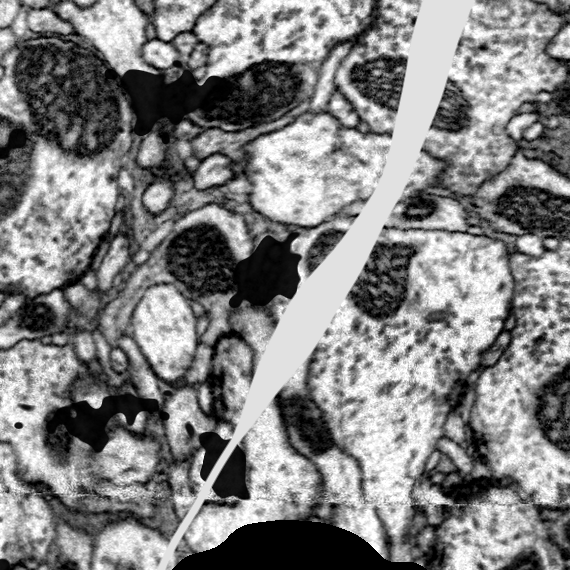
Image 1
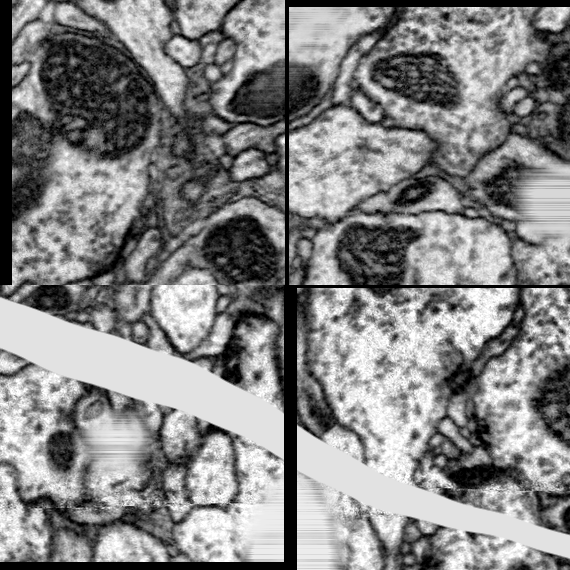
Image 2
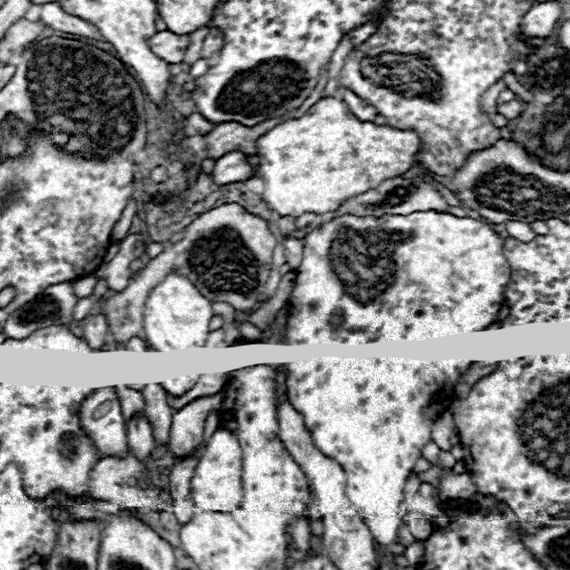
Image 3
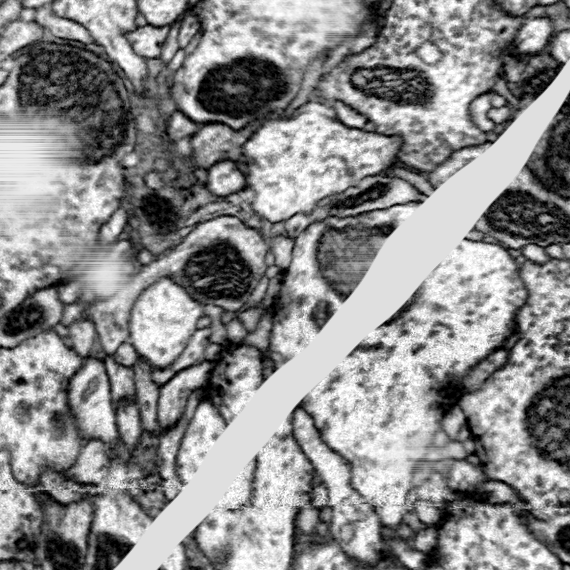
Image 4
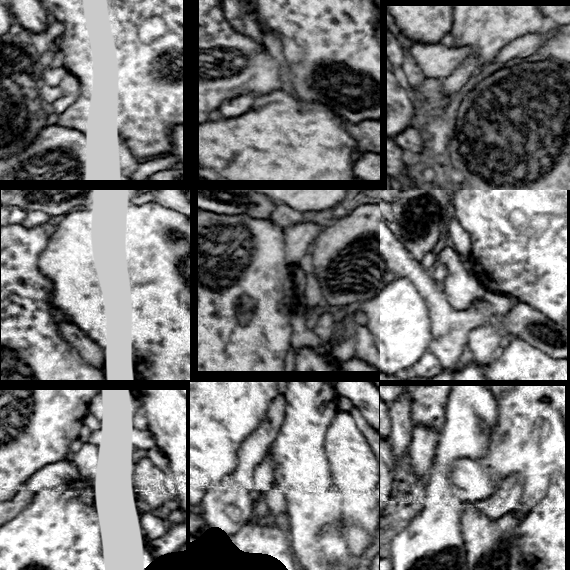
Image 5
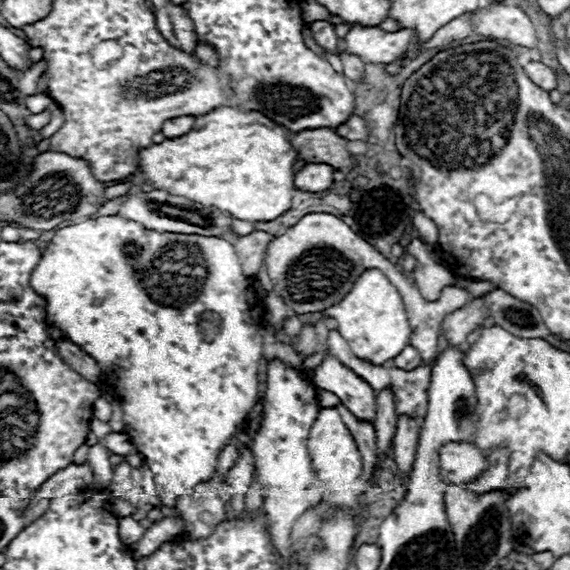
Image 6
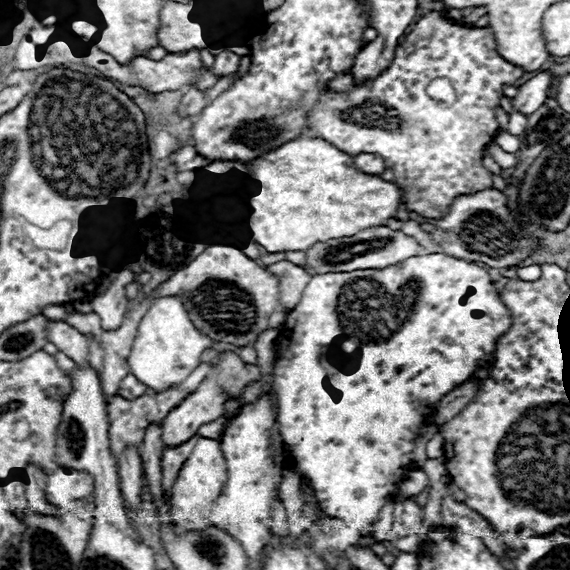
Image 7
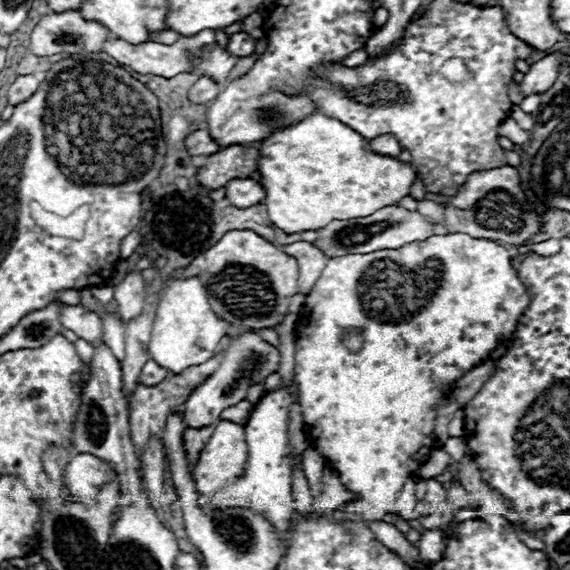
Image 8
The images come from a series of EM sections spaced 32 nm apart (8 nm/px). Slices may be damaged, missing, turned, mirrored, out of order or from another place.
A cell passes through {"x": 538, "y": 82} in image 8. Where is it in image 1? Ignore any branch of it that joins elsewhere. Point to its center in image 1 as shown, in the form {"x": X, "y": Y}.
{"x": 568, "y": 45}

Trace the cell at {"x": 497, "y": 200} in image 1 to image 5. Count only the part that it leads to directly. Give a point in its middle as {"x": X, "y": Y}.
{"x": 60, "y": 163}

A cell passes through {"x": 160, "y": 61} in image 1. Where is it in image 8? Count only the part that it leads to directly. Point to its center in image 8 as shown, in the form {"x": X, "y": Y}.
{"x": 152, "y": 60}

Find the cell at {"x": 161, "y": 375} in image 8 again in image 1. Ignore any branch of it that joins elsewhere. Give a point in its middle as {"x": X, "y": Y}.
{"x": 120, "y": 362}

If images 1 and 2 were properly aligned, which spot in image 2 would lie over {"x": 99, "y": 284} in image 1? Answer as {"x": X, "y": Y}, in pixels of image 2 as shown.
{"x": 131, "y": 272}

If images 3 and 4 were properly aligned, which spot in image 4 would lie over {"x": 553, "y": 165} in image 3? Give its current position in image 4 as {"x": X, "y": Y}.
{"x": 569, "y": 189}

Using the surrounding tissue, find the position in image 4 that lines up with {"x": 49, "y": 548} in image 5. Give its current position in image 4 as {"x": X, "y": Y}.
{"x": 496, "y": 565}

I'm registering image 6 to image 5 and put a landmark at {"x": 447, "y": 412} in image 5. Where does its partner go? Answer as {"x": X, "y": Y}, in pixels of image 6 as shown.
{"x": 428, "y": 394}

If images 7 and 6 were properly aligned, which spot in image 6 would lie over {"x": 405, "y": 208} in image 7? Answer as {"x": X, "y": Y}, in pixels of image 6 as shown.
{"x": 139, "y": 172}

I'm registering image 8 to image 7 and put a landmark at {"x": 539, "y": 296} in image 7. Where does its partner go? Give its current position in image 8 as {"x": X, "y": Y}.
{"x": 557, "y": 272}

